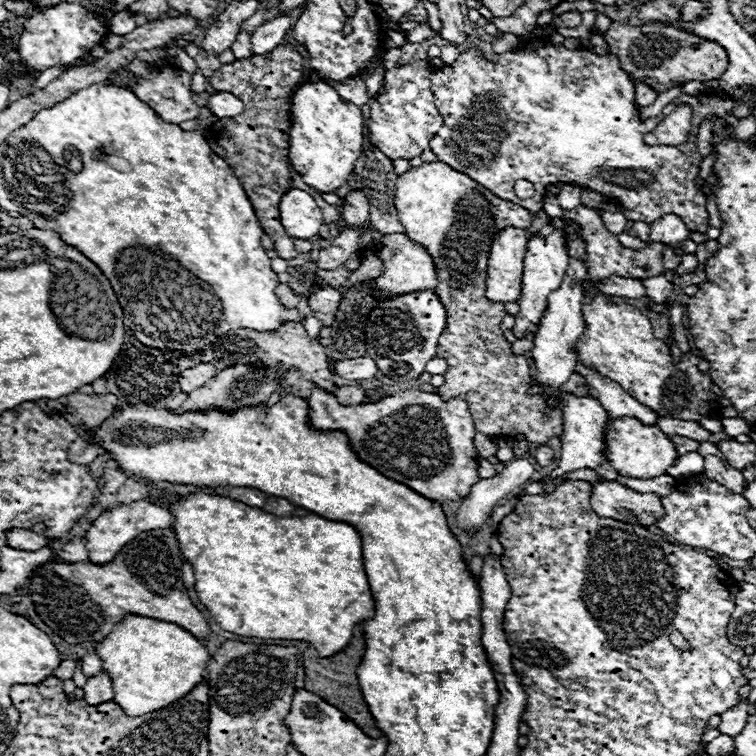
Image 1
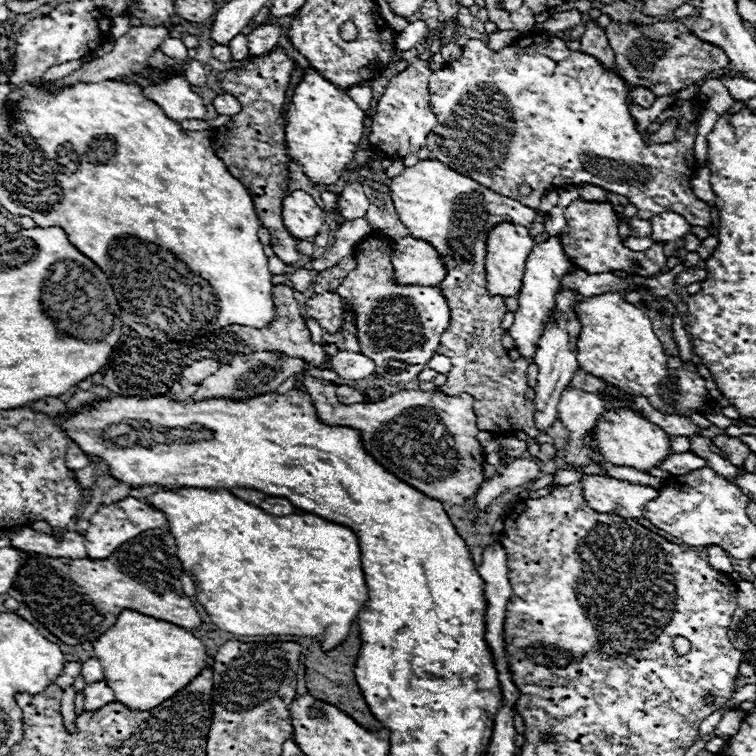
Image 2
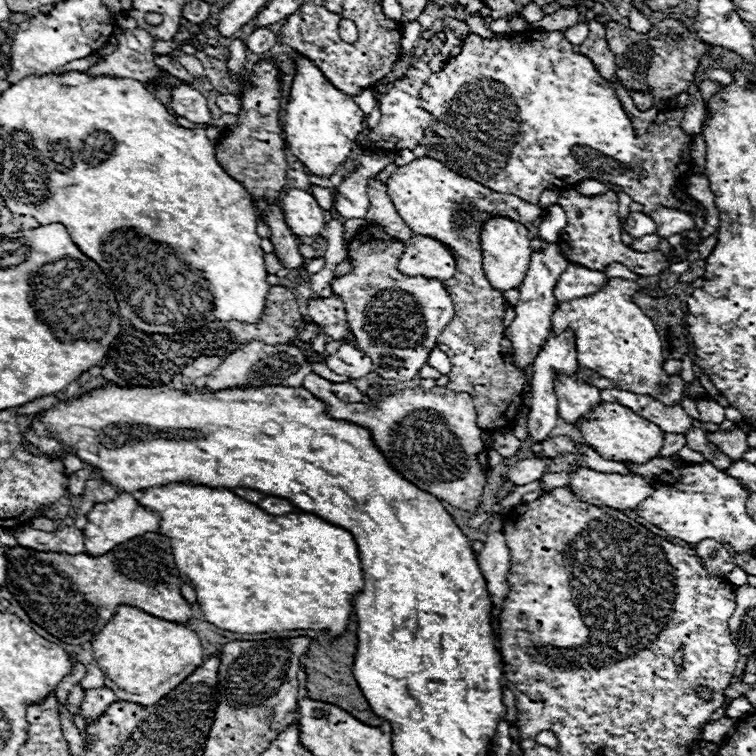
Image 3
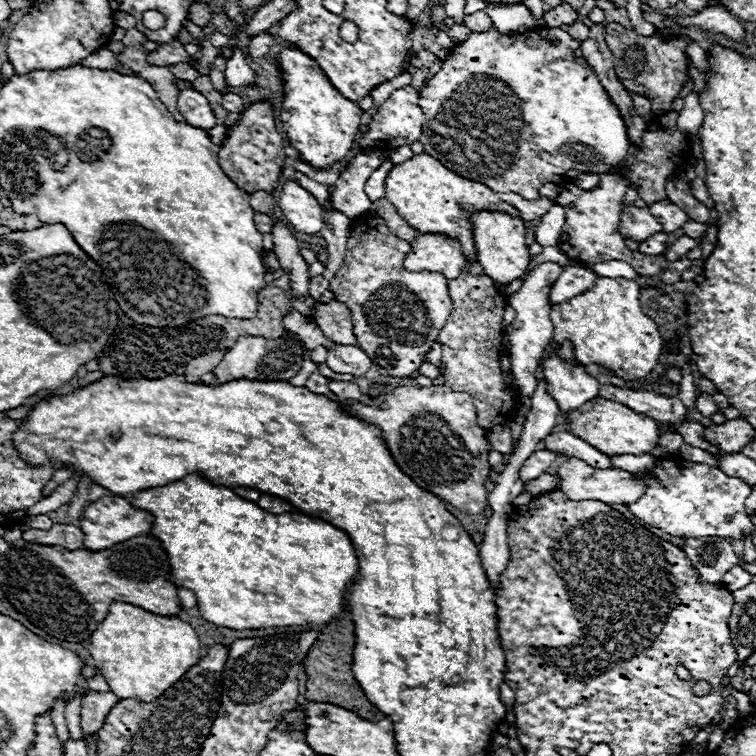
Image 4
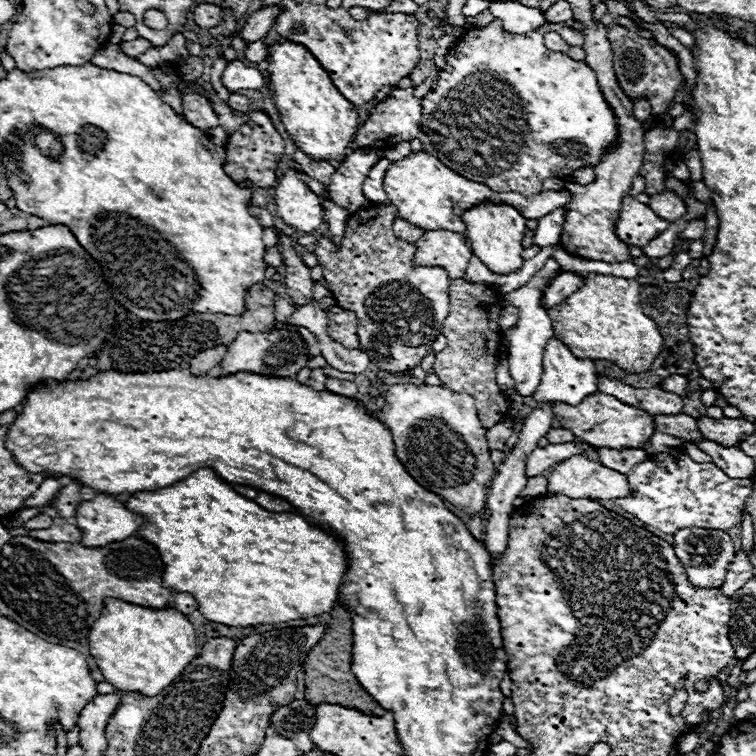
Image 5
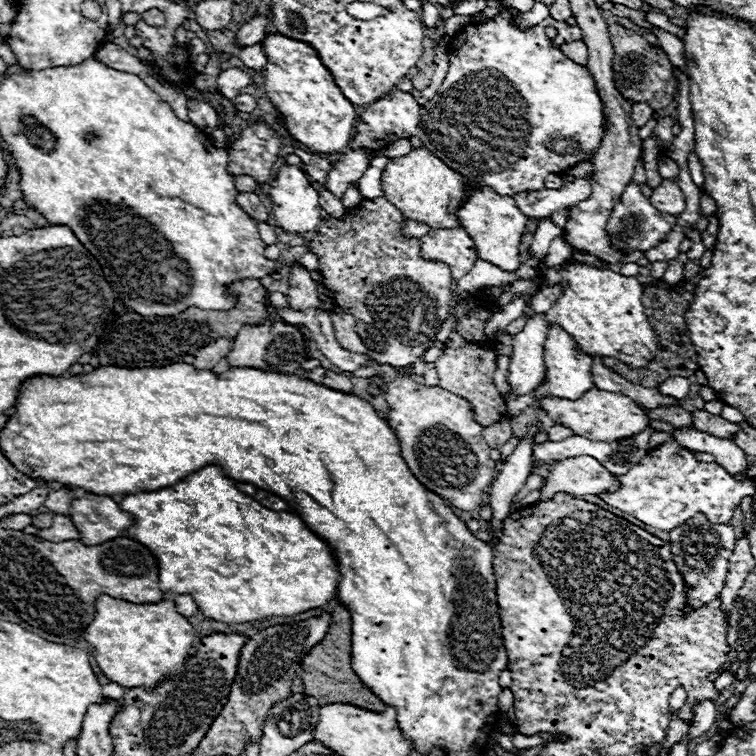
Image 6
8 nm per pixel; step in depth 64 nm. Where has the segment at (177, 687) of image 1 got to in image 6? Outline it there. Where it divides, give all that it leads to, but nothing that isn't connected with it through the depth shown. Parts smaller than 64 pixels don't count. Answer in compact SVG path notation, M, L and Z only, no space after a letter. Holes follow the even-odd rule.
M102 594L96 598L96 618L84 630L86 642L92 646L92 654L110 682L124 688L150 686L180 672L186 658L192 654L194 628L174 610L172 600L160 600L156 604L132 604Z

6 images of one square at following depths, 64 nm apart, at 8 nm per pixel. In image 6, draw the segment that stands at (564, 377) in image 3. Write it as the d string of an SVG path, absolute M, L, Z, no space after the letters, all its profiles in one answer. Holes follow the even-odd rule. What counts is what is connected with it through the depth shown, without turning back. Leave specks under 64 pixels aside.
M556 324L548 326L548 340L544 342L544 362L546 362L548 382L536 390L536 398L558 396L558 398L568 398L568 400L578 400L586 390L594 386L592 374L590 374L592 358L578 350L574 338L562 326L556 326Z

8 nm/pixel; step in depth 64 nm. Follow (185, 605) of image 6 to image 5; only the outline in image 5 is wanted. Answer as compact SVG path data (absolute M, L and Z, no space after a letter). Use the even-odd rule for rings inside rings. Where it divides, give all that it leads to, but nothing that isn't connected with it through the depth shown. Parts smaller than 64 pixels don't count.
M176 592L174 594L174 608L186 616L190 616L196 610L196 600L188 592Z

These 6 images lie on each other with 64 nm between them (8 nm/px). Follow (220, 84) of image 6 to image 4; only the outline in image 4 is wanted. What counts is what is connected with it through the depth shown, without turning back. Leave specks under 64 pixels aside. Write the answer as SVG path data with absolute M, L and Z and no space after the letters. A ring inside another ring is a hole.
M234 48L234 56L226 62L226 84L228 86L254 86L258 74L248 66L246 56Z

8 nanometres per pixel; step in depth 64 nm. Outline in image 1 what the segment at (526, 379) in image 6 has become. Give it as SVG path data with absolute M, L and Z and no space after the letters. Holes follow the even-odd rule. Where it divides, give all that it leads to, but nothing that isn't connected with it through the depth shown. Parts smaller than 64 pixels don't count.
M562 230L552 232L548 238L538 238L538 236L530 238L528 252L526 252L526 258L524 258L524 278L522 278L524 286L522 286L522 296L520 296L520 302L518 302L520 312L516 314L516 324L512 328L512 332L518 340L526 338L528 334L536 334L540 318L544 316L546 306L548 306L548 296L562 284L568 262L570 262L570 258L568 258L568 252L566 252L566 242L564 242L564 232Z

